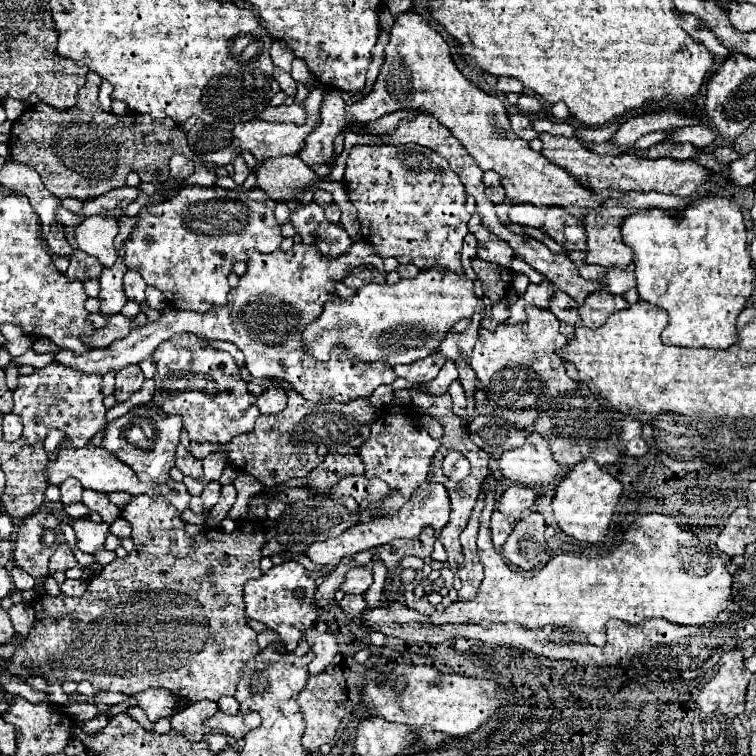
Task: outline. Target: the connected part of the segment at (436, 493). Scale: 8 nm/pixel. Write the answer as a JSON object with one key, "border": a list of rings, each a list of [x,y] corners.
{"border":[[[423,482],[413,492],[411,500],[397,514],[383,516],[383,518],[369,518],[367,522],[359,522],[353,528],[345,530],[337,538],[327,538],[323,542],[315,542],[315,544],[307,546],[305,554],[309,554],[309,558],[315,564],[337,566],[339,560],[345,558],[345,556],[353,556],[357,552],[383,546],[383,544],[391,542],[395,538],[415,538],[421,532],[421,528],[425,528],[425,526],[433,526],[435,530],[441,530],[449,522],[449,514],[451,514],[451,502],[449,502],[449,494],[447,494],[445,486],[439,484],[439,482]]]}

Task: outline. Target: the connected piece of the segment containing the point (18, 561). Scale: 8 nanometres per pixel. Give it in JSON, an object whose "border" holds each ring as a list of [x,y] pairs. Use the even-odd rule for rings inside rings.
{"border":[[[35,512],[23,520],[15,540],[15,566],[29,572],[35,582],[47,574],[47,562],[57,546],[65,542],[59,520],[53,514]]]}

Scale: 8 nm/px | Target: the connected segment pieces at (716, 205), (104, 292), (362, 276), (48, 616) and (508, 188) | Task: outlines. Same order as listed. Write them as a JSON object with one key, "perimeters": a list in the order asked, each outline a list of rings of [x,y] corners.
{"perimeters":[[[[715,194],[691,198],[691,204],[683,208],[683,216],[673,216],[661,208],[635,210],[633,214],[625,216],[621,236],[635,254],[639,296],[659,308],[665,308],[669,314],[669,324],[661,334],[663,344],[687,348],[729,348],[733,342],[737,342],[735,320],[751,296],[755,270],[747,248],[745,220],[735,200],[719,198]]],[[[124,247],[119,250],[118,256],[119,258],[115,260],[115,264],[111,268],[103,268],[103,274],[99,278],[99,282],[101,282],[99,298],[103,302],[103,306],[101,306],[103,314],[117,314],[127,304],[127,296],[123,290],[123,274],[127,272],[127,268],[123,264]]],[[[365,264],[349,270],[343,278],[343,284],[349,288],[361,288],[365,284],[385,284],[385,276],[381,276],[377,268]]],[[[137,496],[133,498],[121,514],[131,526],[131,538],[135,542],[135,550],[129,552],[129,556],[125,558],[115,558],[115,562],[107,564],[105,570],[89,580],[89,588],[83,596],[75,598],[75,596],[41,596],[41,600],[33,602],[33,608],[37,610],[37,620],[29,632],[29,636],[25,638],[25,642],[15,650],[15,654],[11,656],[11,674],[17,674],[19,678],[37,674],[43,676],[45,680],[89,680],[97,690],[115,690],[115,692],[123,692],[133,696],[135,692],[143,692],[147,688],[167,688],[171,690],[177,698],[187,698],[189,702],[199,702],[203,698],[209,700],[219,700],[221,696],[233,696],[235,694],[235,686],[237,686],[237,678],[239,672],[243,668],[243,664],[253,658],[259,652],[259,644],[257,644],[257,634],[247,626],[245,622],[245,608],[243,608],[243,586],[247,584],[247,580],[251,578],[259,578],[261,570],[259,570],[259,560],[261,560],[261,546],[265,544],[265,532],[261,528],[261,522],[251,522],[251,520],[243,520],[237,522],[235,532],[225,534],[217,528],[211,530],[209,534],[197,534],[197,536],[187,536],[185,528],[183,528],[183,520],[181,514],[177,512],[177,508],[173,508],[165,498],[149,498],[149,496]]],[[[413,8],[403,12],[403,14],[399,14],[399,18],[395,20],[389,44],[385,46],[385,62],[381,66],[381,72],[377,76],[377,82],[375,82],[371,94],[367,94],[355,106],[349,106],[349,104],[345,104],[341,100],[341,96],[339,96],[339,92],[335,88],[325,88],[325,90],[327,90],[327,96],[325,96],[325,102],[321,106],[323,120],[307,136],[305,150],[301,150],[301,160],[303,160],[303,152],[305,152],[305,164],[309,164],[309,166],[313,166],[313,164],[327,164],[327,162],[335,160],[335,152],[333,152],[335,144],[333,142],[341,134],[341,130],[347,126],[347,122],[367,124],[371,120],[381,118],[383,114],[391,114],[391,112],[397,112],[397,110],[421,110],[421,112],[433,114],[443,126],[447,126],[453,132],[453,136],[457,136],[457,140],[467,148],[467,152],[477,160],[477,164],[483,170],[495,170],[499,174],[501,184],[505,188],[505,194],[507,194],[507,198],[511,200],[513,206],[515,204],[523,204],[523,202],[531,202],[533,206],[553,206],[555,204],[555,206],[567,208],[569,214],[583,218],[587,214],[587,210],[575,210],[575,208],[593,208],[593,206],[599,204],[599,202],[595,202],[591,198],[591,192],[585,190],[563,168],[551,164],[545,156],[541,156],[539,152],[533,152],[525,140],[519,140],[519,138],[515,138],[511,134],[511,130],[509,130],[511,126],[509,126],[509,118],[507,118],[503,102],[499,98],[479,90],[477,86],[473,86],[459,72],[459,68],[455,66],[455,62],[451,58],[451,52],[449,52],[449,46],[447,46],[445,38],[437,30],[433,30],[429,26],[429,22],[419,12],[415,12]]]]}

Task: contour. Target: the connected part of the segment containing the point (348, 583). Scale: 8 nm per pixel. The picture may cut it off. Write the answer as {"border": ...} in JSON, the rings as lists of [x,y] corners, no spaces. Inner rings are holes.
{"border":[[[353,568],[347,572],[345,576],[345,584],[341,584],[339,592],[341,594],[365,594],[367,588],[373,582],[373,572],[369,568]]]}

